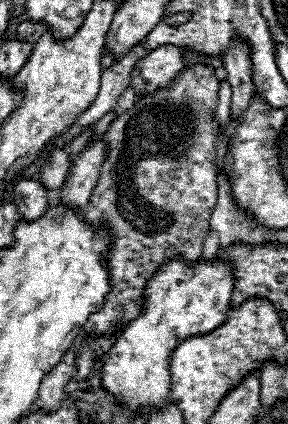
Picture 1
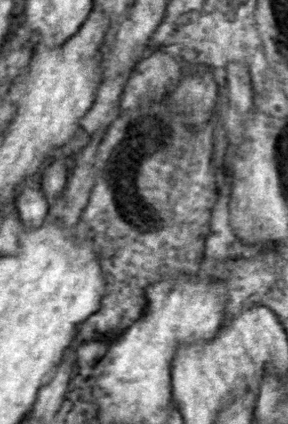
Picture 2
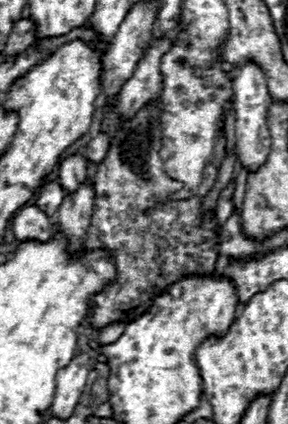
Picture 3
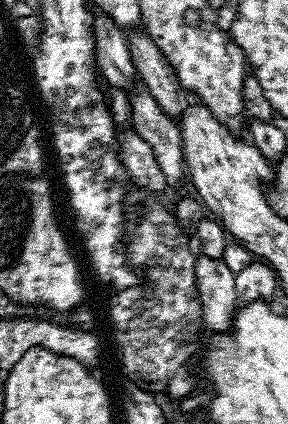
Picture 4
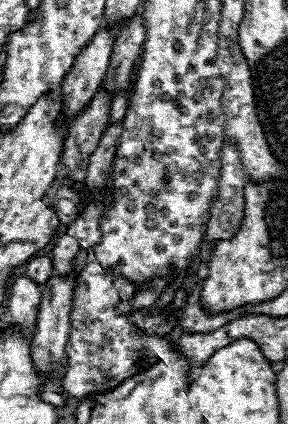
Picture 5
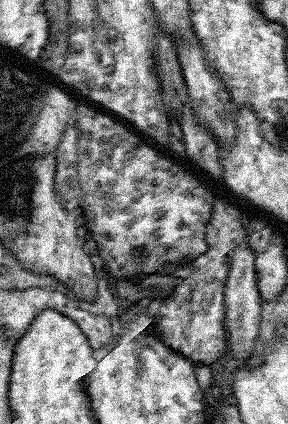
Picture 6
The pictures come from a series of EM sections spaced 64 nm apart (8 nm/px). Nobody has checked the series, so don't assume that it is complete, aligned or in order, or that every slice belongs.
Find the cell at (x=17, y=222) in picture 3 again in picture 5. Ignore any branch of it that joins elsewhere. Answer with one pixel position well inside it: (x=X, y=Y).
(x=25, y=299)

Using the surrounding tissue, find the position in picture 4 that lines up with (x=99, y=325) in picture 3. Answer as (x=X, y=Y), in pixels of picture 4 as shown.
(x=172, y=388)

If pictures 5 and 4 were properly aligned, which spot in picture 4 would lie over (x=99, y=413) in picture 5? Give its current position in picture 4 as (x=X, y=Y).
(x=155, y=417)

